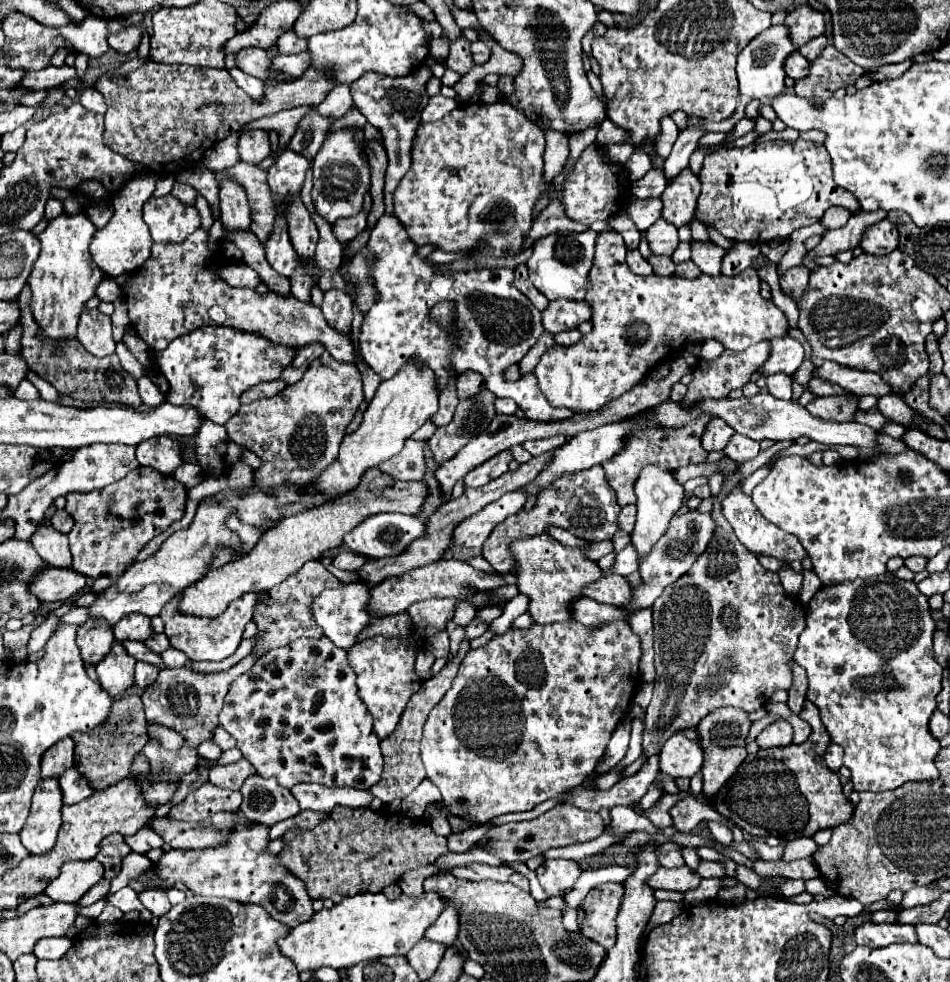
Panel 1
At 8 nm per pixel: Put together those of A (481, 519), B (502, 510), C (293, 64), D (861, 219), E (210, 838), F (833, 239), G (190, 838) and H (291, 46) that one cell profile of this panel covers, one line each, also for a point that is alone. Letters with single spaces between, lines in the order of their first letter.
A B
C
D F
E G
H

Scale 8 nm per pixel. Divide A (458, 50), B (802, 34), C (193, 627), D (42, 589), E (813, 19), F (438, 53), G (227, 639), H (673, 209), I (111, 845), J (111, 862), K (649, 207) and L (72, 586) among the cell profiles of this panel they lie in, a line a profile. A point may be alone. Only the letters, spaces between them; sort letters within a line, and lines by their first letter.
A
B E
C G
D L
F
H
I J
K

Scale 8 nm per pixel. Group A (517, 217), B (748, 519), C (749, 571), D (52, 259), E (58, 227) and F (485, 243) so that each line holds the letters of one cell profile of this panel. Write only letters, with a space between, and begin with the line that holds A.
A F
B
C
D E

